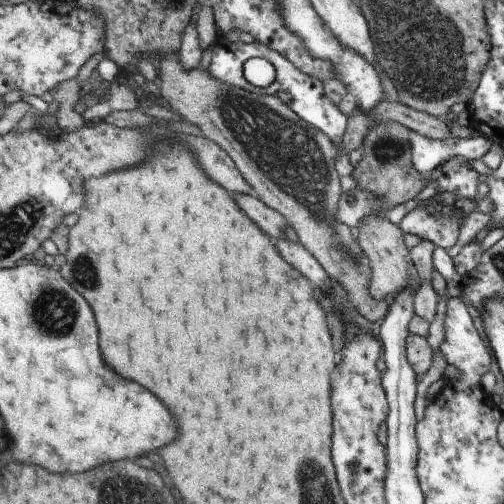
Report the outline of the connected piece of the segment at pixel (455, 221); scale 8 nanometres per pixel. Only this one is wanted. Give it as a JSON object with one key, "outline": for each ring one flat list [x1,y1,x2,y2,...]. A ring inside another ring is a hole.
{"outline":[[423,204,408,212,399,225,404,234,416,234,446,251,456,244,461,227,460,215,444,215,440,211,432,213]]}

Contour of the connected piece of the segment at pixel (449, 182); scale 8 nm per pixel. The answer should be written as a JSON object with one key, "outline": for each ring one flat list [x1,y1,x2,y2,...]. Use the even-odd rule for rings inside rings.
{"outline":[[454,157,448,162,442,164,442,166,436,168,436,170,432,171,429,175,427,174,427,182,425,183,425,186,428,182,436,180,436,182,438,182,438,192,454,192,457,197,472,198,472,200,476,200,478,202,478,208,476,211,488,213,493,210,493,204,487,198,485,189,482,187,479,180,479,176,480,175,472,169,470,162,468,166,462,166,462,164,456,160,456,157]]}

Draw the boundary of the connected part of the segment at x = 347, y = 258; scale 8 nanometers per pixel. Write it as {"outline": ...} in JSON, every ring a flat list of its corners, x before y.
{"outline":[[181,52,175,53,166,53,163,55,163,59,160,63,160,77,162,78,162,94,163,96,172,104,175,111,179,112,181,116,189,120,190,122,196,124,202,132,204,132,206,137,210,137,212,140,215,140,220,146,224,147,224,150,227,150,232,158,235,158,240,170,244,173,244,176,248,179,249,183,253,184,253,187,257,190,258,196,266,201,268,206,275,208,278,212,281,212,287,219,289,224,295,229,296,236,298,236,299,242,307,248,307,251,323,266,323,269,327,271,327,274,331,276,332,279,338,281,337,283,343,287,345,294,347,295,347,300,349,303,355,307,355,309,371,324,373,322,378,322,378,320,383,320,389,311,388,303,384,302,384,299,376,300,369,291,368,284,371,282,371,264,369,258,364,254,364,251,361,249,359,243,357,243,358,238,355,235,355,231,352,230,346,223,342,222,340,219,337,219,337,213,339,212,340,205,340,176,339,172,336,172,335,167,335,154,340,151,341,153,351,153,354,149,362,147,363,140,367,135,367,132,371,129,371,124,374,122,387,122,394,121,400,124,403,124,406,128,409,128,414,133,418,133,420,136,427,138,428,140,444,140,452,136,451,130,449,129,449,124,445,118,437,117,431,114,428,114,424,111,419,111,409,106,406,106,404,103,398,101,380,101,376,104,373,109,354,111,352,115,349,116,348,126,346,126,346,132,342,137,342,142,340,146,336,146,335,143,331,141,331,138,327,137,327,134,324,134,324,131,321,131,318,127,312,126,309,122,306,122,303,118,300,118,300,115,296,114,296,111,288,104,285,103,280,97,275,97,274,95,262,94,256,90,247,90,244,87,236,86,232,83,227,83,221,81,219,78,216,78,216,75,209,69,205,70,201,65,198,65,196,68,189,69,185,62,183,61,183,56]]}

